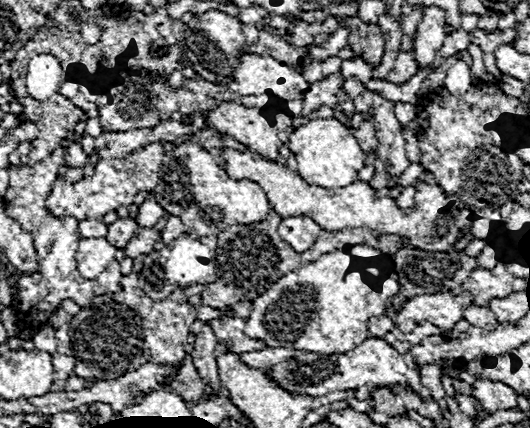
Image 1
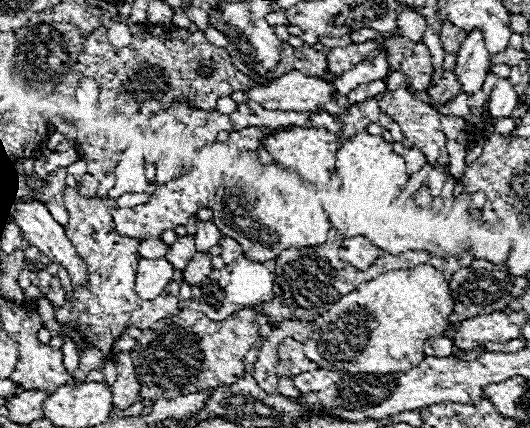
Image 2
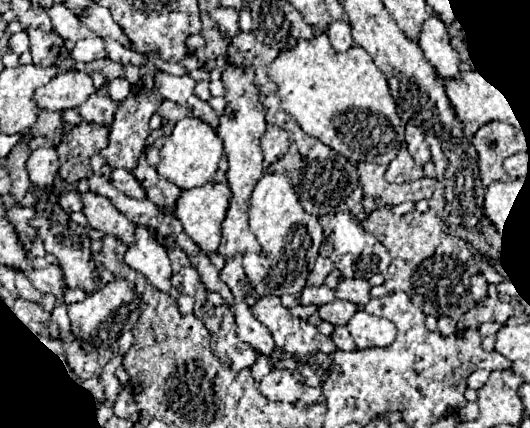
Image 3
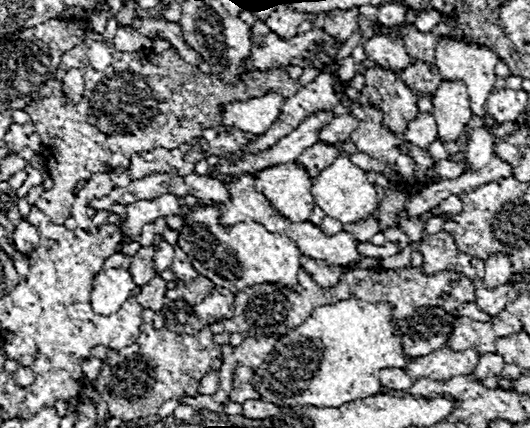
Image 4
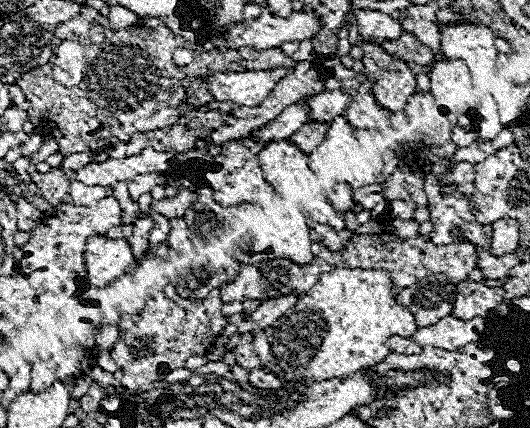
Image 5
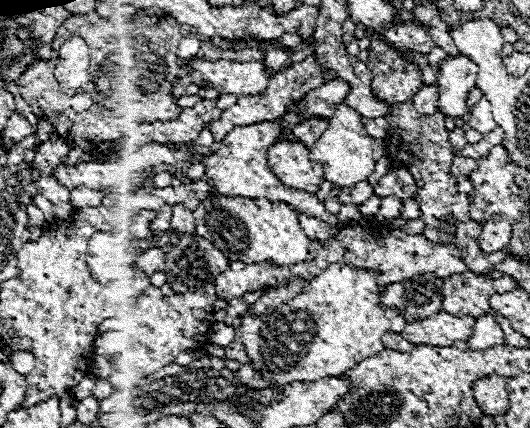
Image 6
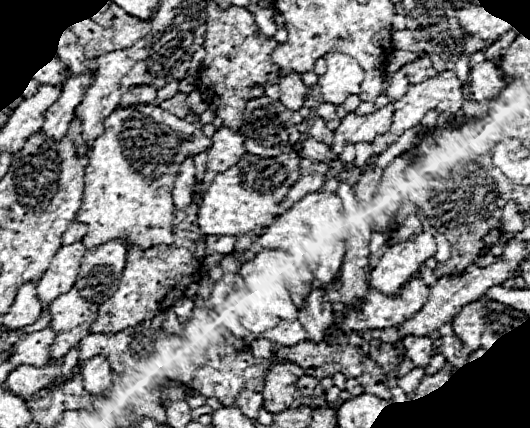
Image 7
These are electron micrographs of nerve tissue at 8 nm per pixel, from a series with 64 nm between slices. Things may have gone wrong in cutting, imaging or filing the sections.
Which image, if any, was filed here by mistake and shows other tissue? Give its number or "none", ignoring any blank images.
none

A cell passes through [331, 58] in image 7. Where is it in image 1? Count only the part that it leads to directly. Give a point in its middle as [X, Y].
[94, 255]

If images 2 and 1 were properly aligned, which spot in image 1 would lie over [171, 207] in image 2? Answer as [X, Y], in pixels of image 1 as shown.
[113, 183]

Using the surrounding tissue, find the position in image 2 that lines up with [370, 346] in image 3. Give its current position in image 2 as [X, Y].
[136, 267]

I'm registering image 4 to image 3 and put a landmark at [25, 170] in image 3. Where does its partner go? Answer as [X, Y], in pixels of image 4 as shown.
[395, 38]

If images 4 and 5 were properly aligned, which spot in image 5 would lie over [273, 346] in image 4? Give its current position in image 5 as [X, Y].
[284, 315]

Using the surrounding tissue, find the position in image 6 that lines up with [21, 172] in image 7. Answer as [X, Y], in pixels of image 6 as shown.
[382, 422]

